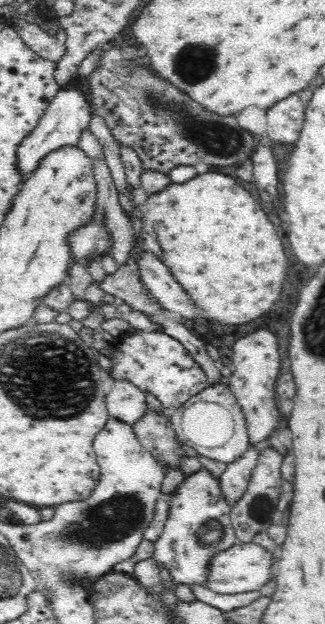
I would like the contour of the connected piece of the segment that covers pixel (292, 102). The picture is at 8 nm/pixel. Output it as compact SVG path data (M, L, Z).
M297 95L282 99L268 111L267 133L270 139L286 145L294 145L298 141L305 119L306 106Z

